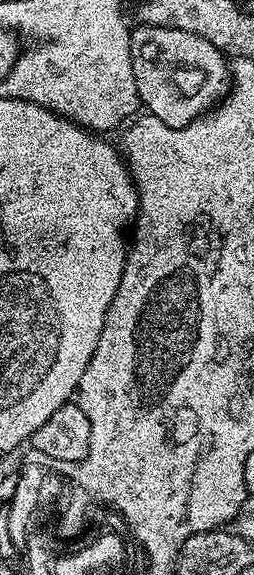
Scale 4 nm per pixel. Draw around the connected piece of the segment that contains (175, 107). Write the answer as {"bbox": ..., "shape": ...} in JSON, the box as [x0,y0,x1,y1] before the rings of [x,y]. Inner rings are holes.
{"bbox":[131,24,233,130],"shape":[[[142,24],[136,27],[131,30],[131,59],[133,60],[133,76],[137,80],[139,100],[146,113],[176,130],[203,117],[226,98],[231,88],[233,74],[230,69],[227,71],[227,66],[223,63],[225,55],[222,50],[209,44],[209,40],[201,36],[193,36],[193,32]]]}

